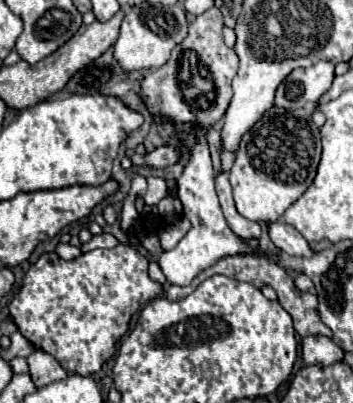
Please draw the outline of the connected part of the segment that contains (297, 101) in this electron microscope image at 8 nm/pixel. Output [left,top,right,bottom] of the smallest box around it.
[276,62,334,108]

